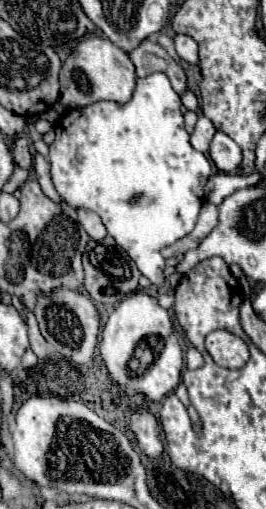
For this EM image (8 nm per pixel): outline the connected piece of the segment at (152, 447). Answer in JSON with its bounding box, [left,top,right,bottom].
[130,411,162,459]

